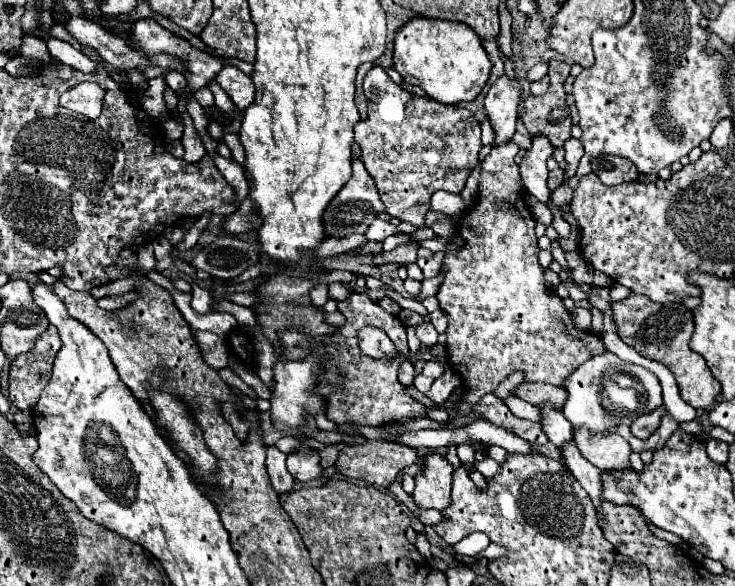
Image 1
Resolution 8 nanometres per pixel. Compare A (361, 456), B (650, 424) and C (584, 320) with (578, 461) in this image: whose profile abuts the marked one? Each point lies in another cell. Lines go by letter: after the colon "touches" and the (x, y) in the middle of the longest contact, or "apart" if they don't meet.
A: apart
B: apart
C: apart

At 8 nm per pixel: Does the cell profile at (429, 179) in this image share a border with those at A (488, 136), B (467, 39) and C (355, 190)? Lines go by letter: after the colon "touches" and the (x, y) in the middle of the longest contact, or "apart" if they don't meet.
A: touches (480, 134)
B: touches (443, 103)
C: touches (373, 182)

